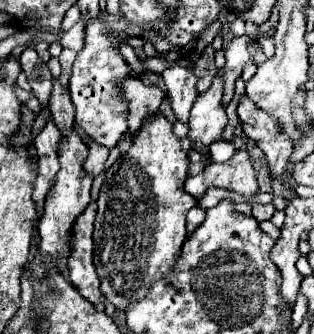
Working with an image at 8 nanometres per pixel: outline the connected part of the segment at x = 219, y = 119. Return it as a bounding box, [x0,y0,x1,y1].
[187,76,227,162]

